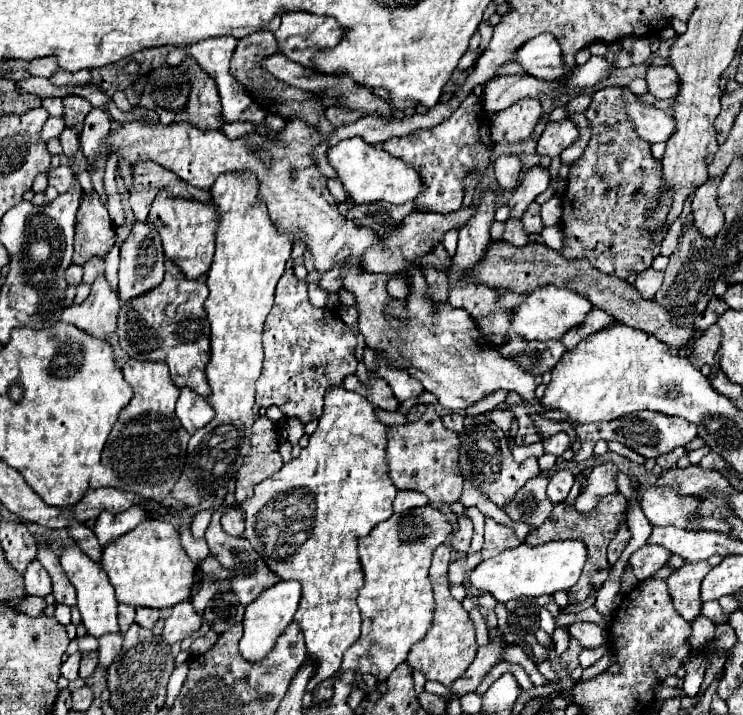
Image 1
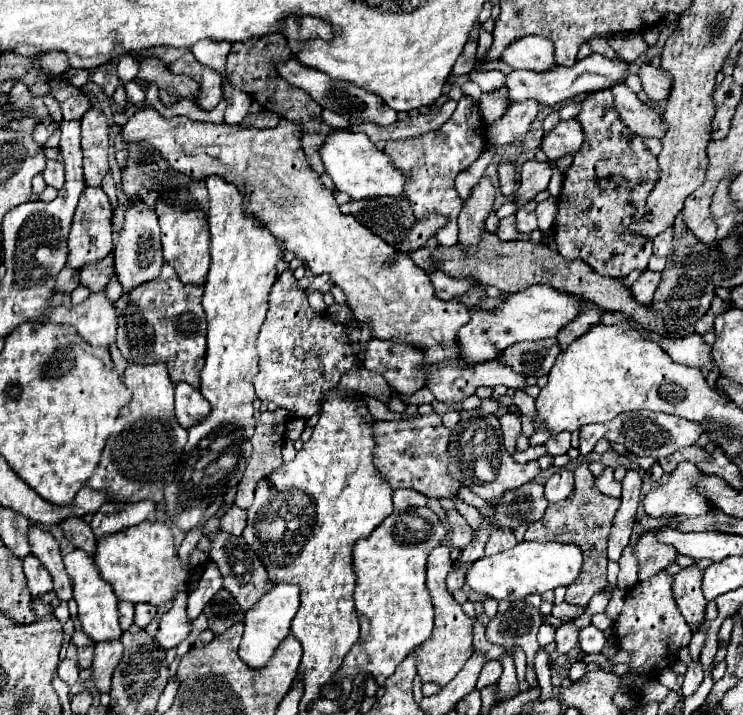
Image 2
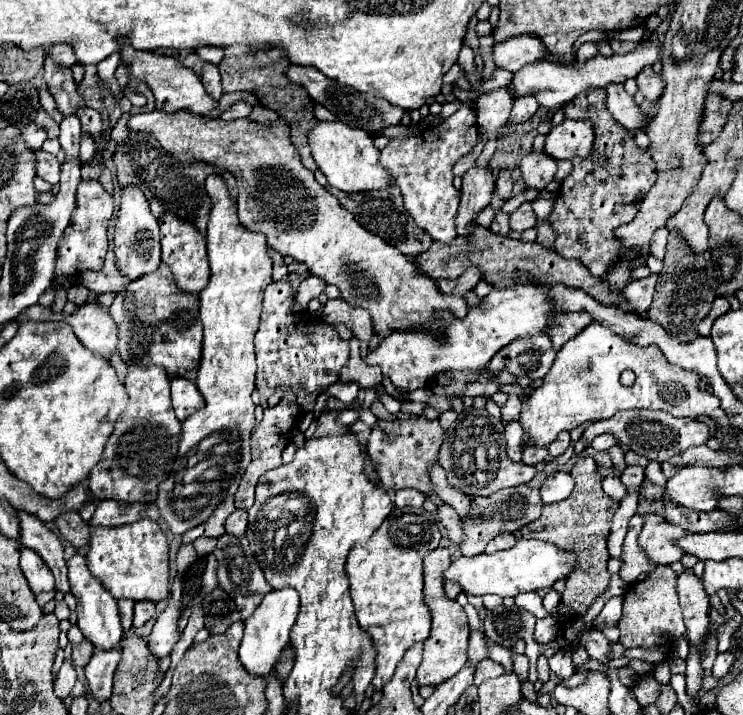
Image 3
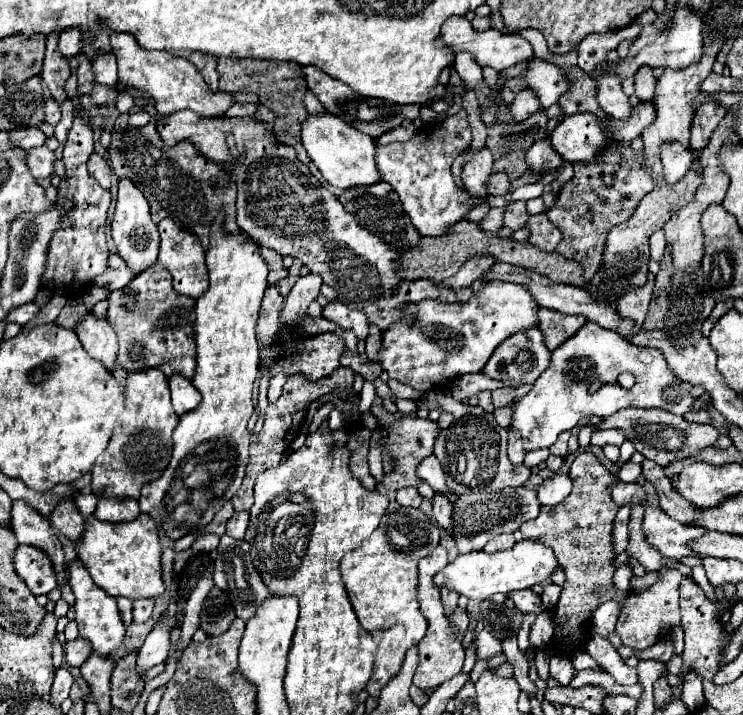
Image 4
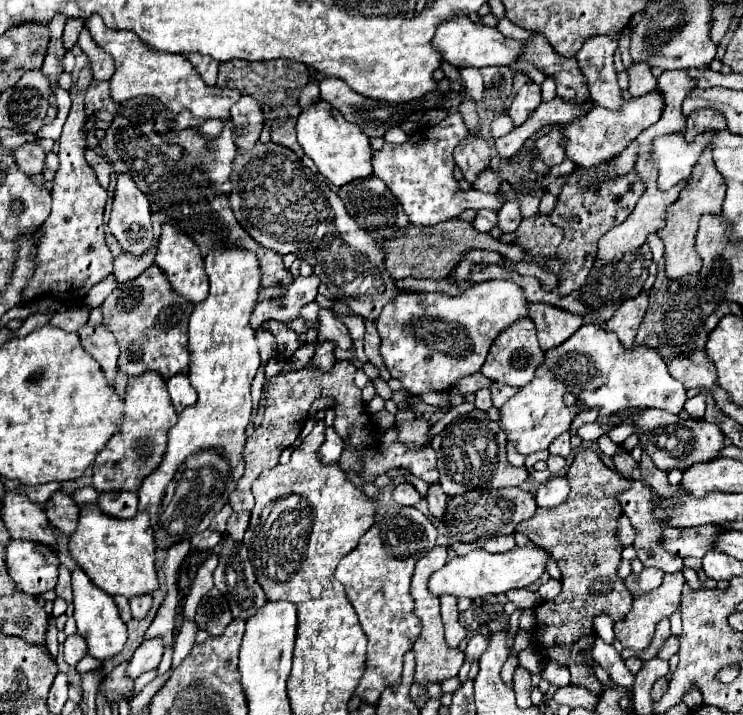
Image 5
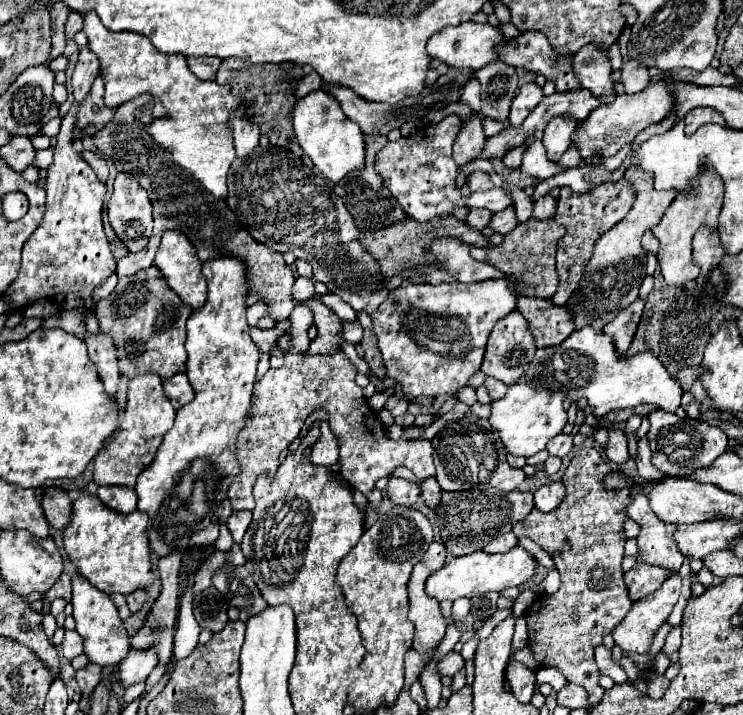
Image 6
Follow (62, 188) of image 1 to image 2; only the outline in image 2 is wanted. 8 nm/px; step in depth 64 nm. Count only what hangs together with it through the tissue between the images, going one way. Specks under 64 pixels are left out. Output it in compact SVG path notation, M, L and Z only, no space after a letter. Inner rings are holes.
M48 160L48 166L42 174L44 174L44 180L48 186L54 186L56 190L60 190L64 186L64 164L62 162Z

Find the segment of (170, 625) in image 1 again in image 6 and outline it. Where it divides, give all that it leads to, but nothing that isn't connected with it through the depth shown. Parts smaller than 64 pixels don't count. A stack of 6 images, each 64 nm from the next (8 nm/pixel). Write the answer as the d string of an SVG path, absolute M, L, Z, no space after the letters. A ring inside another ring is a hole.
M154 648L130 650L128 656L120 662L120 668L118 668L120 686L128 688L128 686L132 686L140 680L146 680L156 664L158 664L158 654L156 654Z

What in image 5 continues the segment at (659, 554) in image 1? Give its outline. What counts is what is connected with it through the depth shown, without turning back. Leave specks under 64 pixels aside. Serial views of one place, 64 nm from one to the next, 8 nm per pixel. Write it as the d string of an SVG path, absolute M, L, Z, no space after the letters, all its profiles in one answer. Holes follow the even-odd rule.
M654 508L654 520L660 522L662 526L662 544L664 550L686 558L686 556L694 556L694 558L704 558L704 554L708 554L712 550L712 540L716 540L716 536L720 536L720 532L724 532L724 528L686 528L682 534L680 528L672 528L672 536L668 536L668 518L659 508Z

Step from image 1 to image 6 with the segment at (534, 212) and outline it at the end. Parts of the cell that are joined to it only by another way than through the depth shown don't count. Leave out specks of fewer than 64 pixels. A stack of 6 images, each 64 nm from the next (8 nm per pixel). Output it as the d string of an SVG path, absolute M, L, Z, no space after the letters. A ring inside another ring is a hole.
M508 206L506 210L496 212L496 214L492 216L490 228L492 228L494 232L498 232L498 234L508 234L508 232L512 232L512 230L516 228L516 224L518 224L518 220L516 220L516 210L514 210L514 206Z

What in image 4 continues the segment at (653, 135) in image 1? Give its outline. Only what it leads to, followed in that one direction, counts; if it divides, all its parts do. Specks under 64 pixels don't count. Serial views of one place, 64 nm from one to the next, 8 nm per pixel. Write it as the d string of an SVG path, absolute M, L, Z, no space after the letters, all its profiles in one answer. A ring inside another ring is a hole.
M612 72L602 74L602 78L598 80L598 100L608 116L612 116L616 120L630 118L630 112L632 112L630 98L622 92L620 80L616 80L616 76L612 76Z

